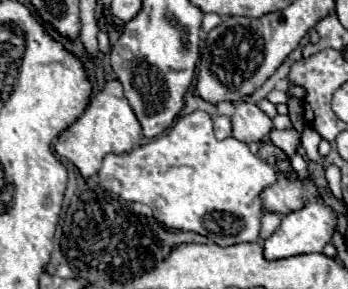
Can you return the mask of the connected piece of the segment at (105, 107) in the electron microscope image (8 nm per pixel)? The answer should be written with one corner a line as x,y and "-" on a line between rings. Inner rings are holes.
109,81
105,89
93,97
85,113
57,137
55,153
71,161
79,169
79,173
85,179
89,179
99,171
101,161
107,153
129,153
133,147
139,145
139,141
141,141
141,125
127,97
123,95
123,87
119,81

